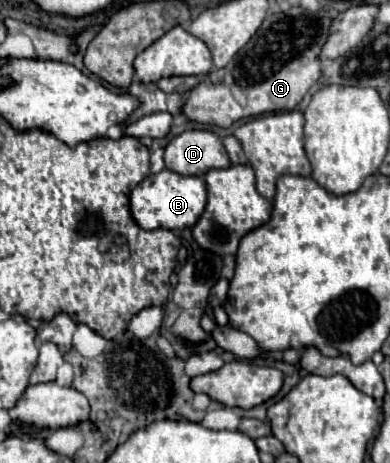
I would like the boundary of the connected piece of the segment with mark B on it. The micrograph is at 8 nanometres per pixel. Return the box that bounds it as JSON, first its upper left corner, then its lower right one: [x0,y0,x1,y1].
[131,169,207,229]

